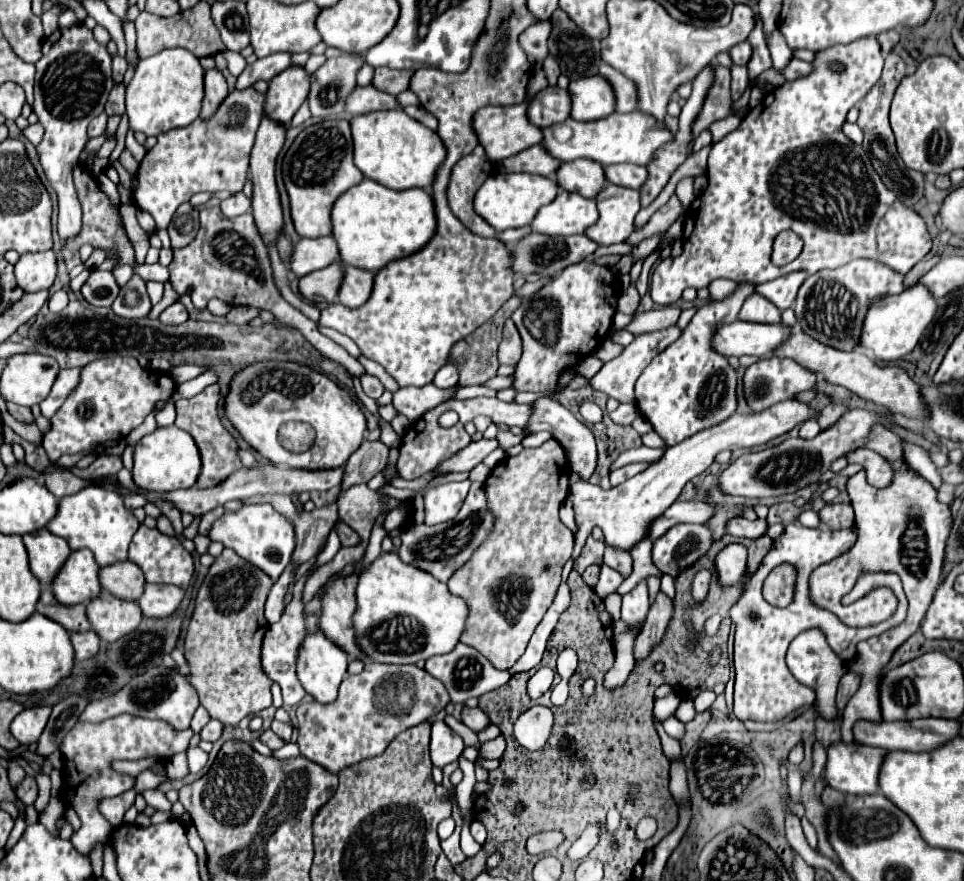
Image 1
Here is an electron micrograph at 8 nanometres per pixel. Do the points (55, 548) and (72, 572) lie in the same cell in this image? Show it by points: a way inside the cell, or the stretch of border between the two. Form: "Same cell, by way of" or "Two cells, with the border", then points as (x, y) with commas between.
Two cells, with the border (50, 588), (55, 577), (58, 577), (59, 571), (62, 571), (63, 565), (66, 565), (72, 551)

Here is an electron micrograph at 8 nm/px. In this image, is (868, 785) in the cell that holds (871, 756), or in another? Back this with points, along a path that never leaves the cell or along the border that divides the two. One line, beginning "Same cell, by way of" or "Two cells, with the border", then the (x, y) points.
Same cell, by way of (870, 771)

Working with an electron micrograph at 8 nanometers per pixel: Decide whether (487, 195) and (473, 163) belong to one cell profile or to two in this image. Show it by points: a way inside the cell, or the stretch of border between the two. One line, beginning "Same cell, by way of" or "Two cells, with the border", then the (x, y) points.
Two cells, with the border (496, 234), (493, 226), (487, 223), (475, 211), (474, 200), (479, 187), (498, 170)

